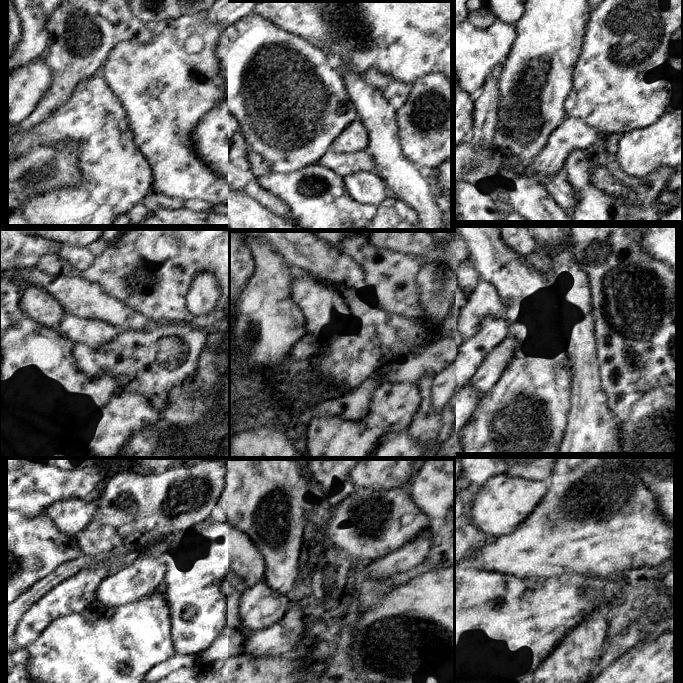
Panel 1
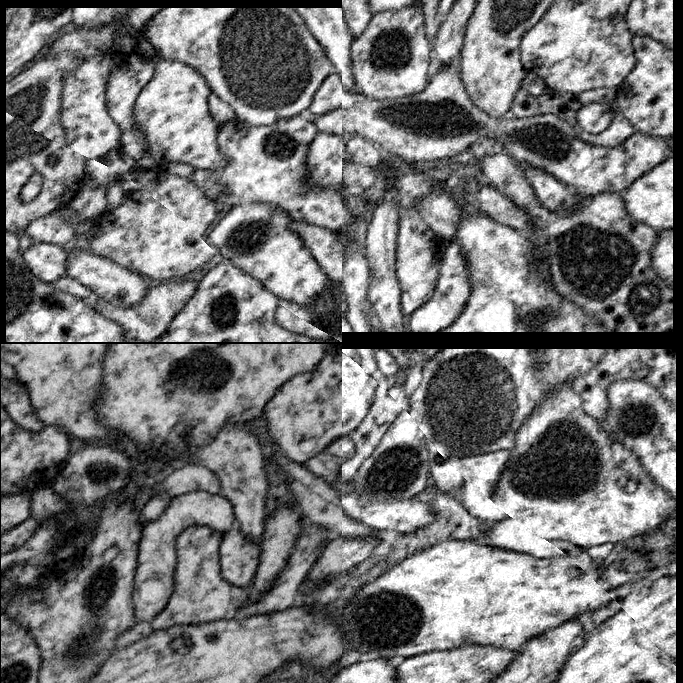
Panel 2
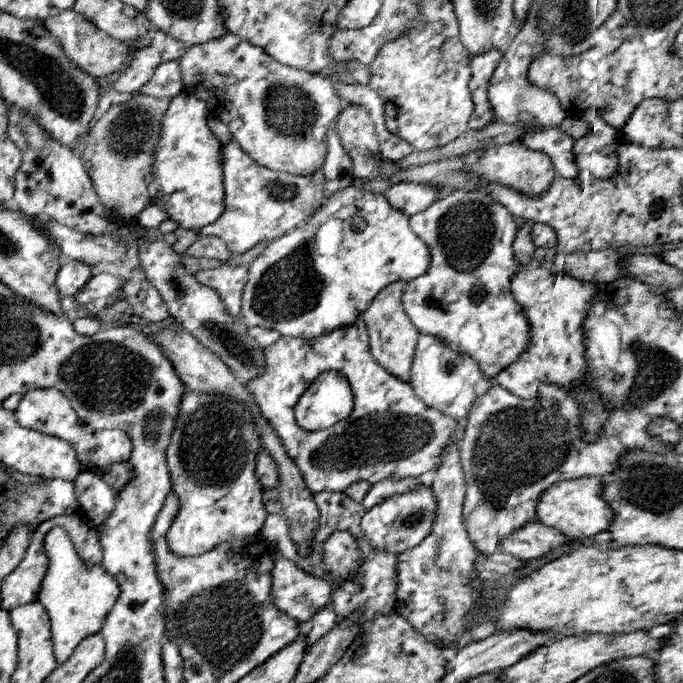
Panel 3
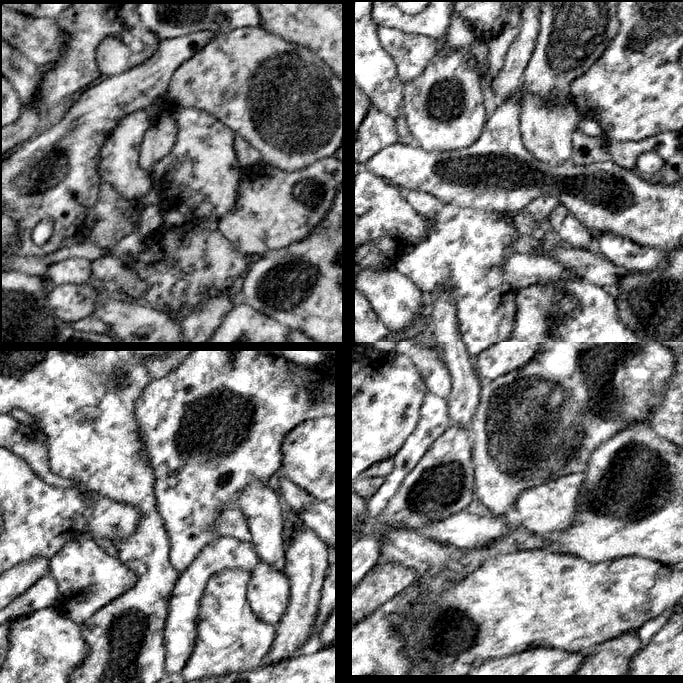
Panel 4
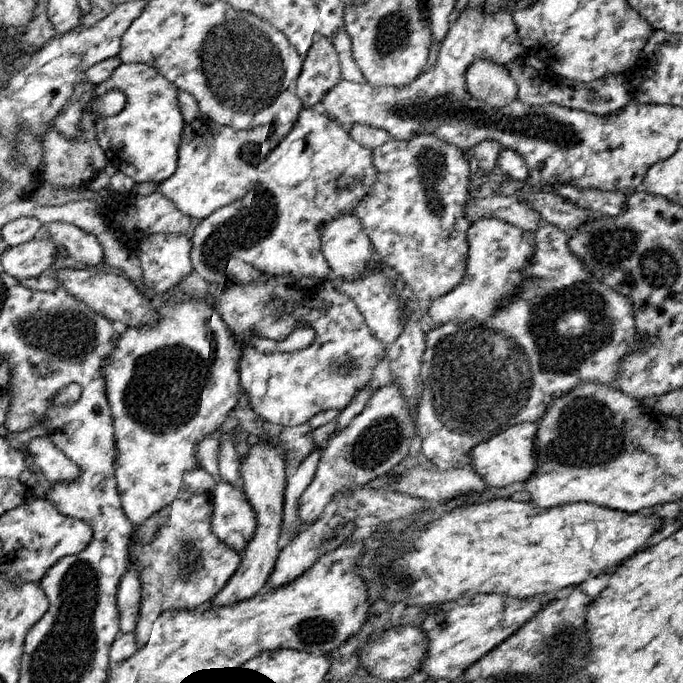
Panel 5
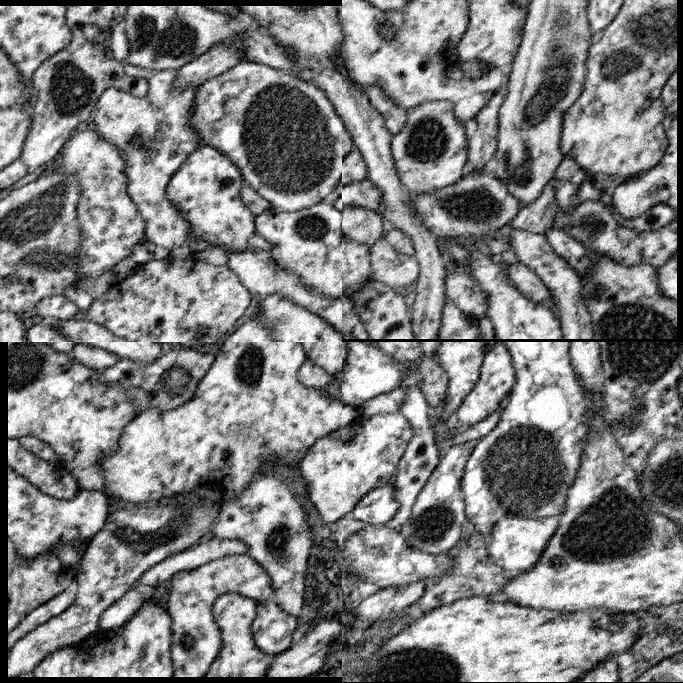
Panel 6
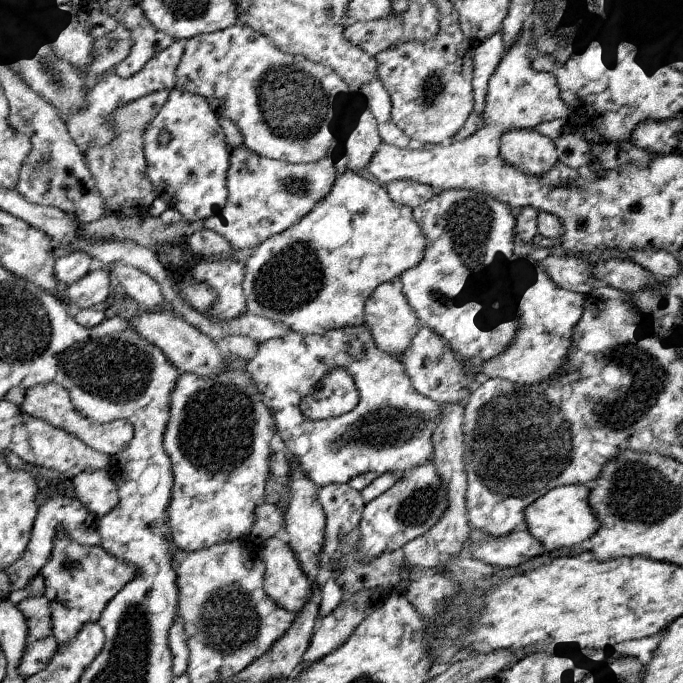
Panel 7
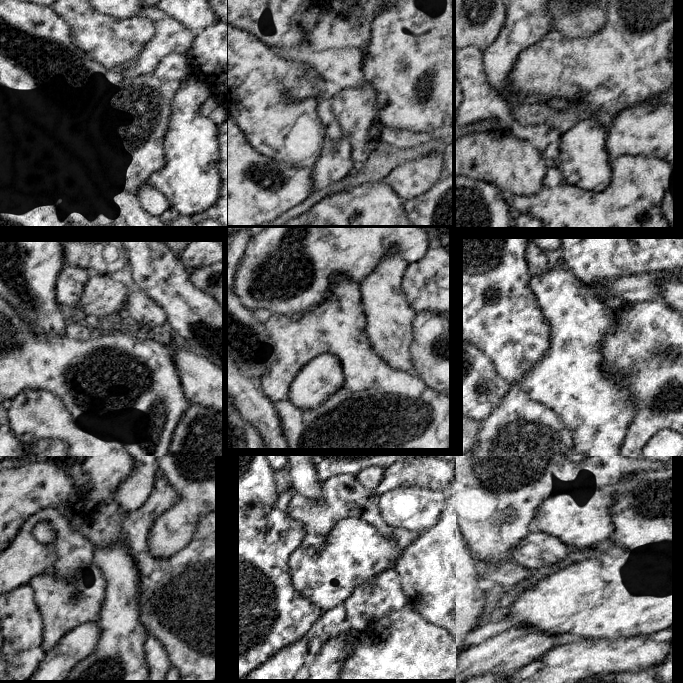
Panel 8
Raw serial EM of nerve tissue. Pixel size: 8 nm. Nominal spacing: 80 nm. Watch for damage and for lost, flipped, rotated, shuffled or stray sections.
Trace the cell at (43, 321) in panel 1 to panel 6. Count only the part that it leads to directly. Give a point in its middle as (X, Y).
(46, 341)

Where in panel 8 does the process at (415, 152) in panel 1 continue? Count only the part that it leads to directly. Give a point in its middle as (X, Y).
(413, 63)

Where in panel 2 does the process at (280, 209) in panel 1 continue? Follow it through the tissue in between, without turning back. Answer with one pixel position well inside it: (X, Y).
(173, 110)

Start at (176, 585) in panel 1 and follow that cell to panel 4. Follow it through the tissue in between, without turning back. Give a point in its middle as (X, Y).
(225, 553)

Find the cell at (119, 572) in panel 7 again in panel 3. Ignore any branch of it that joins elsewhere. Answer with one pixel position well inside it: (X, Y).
(78, 596)

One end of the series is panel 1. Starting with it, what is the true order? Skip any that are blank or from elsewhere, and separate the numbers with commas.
1, 6, 2, 4, 5, 7, 3, 8

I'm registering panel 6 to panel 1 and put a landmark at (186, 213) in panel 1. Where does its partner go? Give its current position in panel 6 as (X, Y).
(175, 261)

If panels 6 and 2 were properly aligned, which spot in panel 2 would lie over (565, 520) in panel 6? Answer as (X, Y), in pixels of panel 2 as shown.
(511, 452)

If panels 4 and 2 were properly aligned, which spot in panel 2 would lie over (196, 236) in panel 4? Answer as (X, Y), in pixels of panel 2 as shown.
(162, 186)

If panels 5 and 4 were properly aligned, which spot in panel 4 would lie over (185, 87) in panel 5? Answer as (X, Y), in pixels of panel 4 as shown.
(235, 126)

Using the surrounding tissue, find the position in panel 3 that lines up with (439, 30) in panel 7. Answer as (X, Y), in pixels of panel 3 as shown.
(437, 39)

